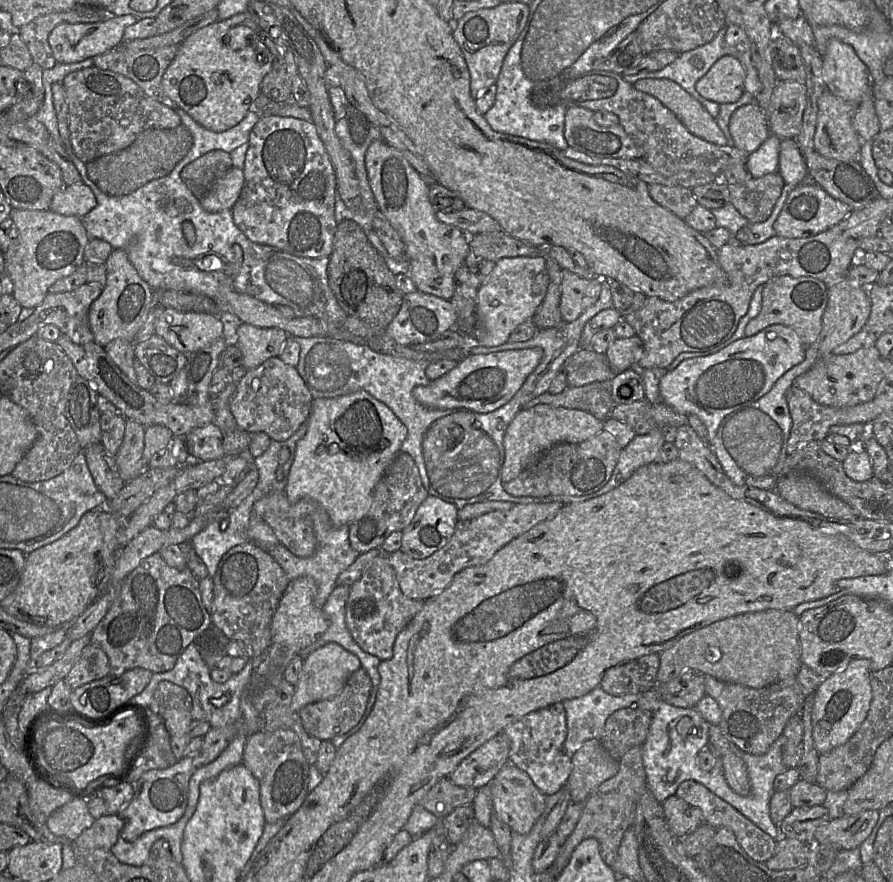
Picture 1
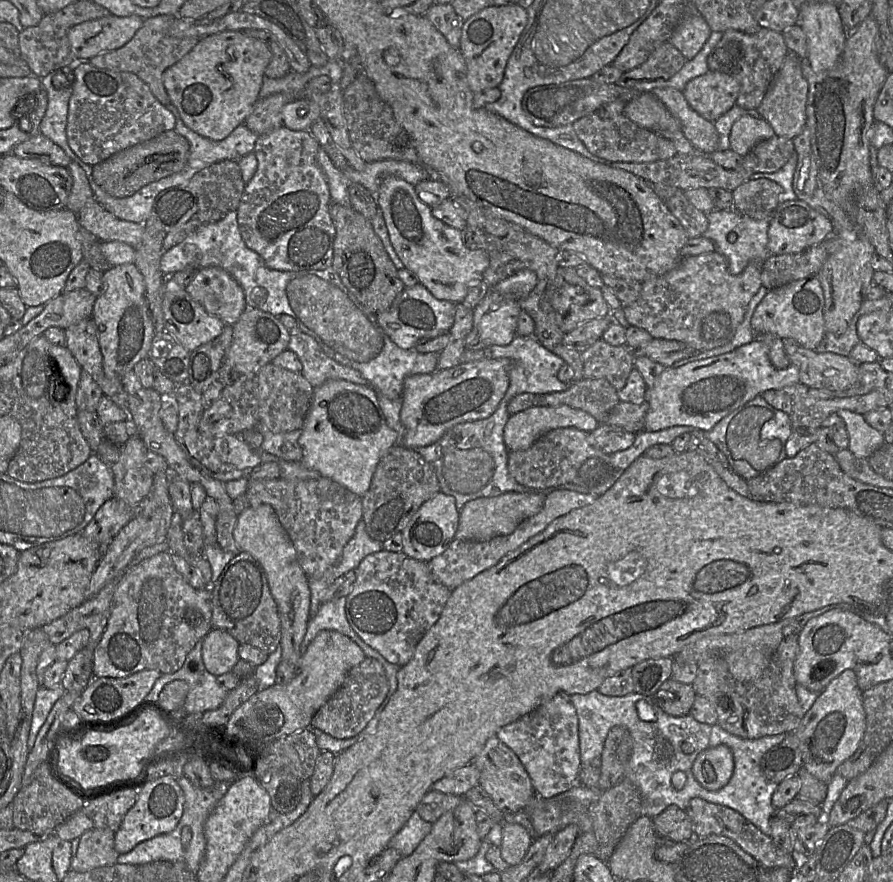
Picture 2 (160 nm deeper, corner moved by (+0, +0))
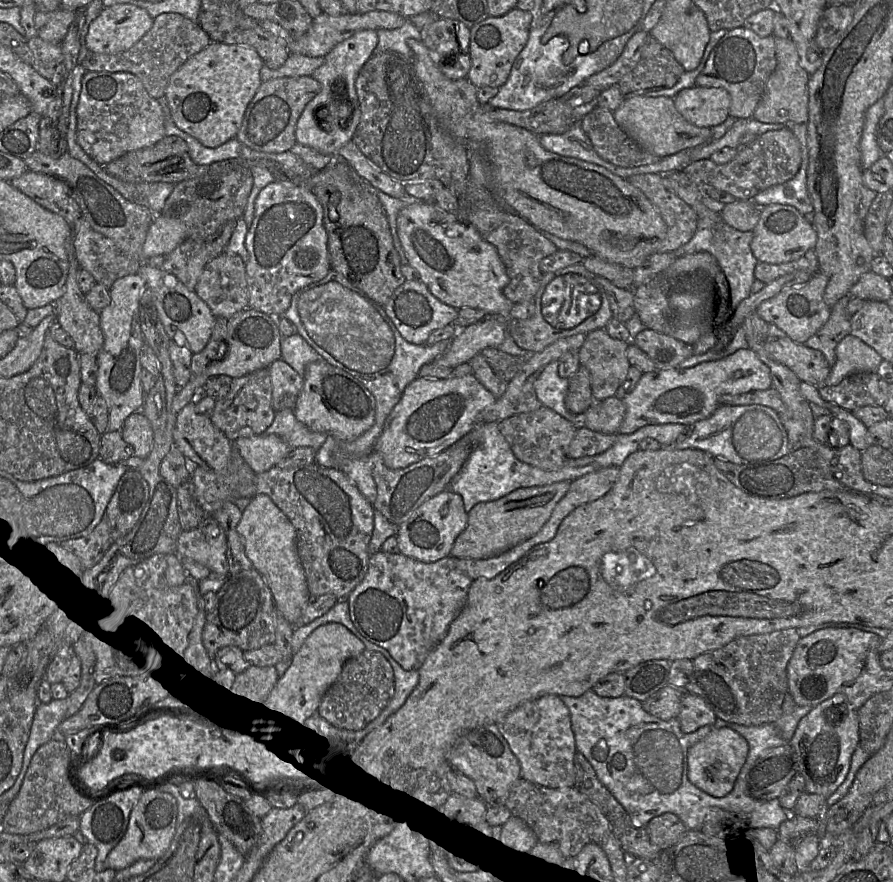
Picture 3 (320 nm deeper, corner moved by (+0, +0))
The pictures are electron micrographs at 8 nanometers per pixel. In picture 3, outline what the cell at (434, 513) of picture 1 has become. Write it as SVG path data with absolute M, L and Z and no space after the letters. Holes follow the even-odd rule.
M445 489L422 503L413 514L397 528L399 552L415 560L431 563L450 556L457 536L467 525L467 513L460 495Z

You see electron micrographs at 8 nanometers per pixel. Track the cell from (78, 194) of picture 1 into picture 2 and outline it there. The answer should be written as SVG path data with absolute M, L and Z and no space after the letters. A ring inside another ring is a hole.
M94 198L77 213L80 227L84 227L101 241L120 241L136 247L140 244L144 225L118 219Z

